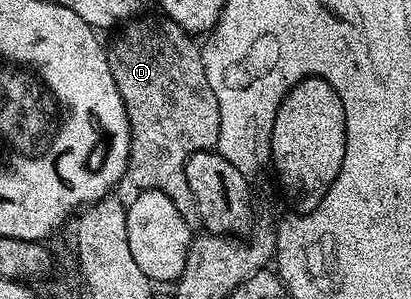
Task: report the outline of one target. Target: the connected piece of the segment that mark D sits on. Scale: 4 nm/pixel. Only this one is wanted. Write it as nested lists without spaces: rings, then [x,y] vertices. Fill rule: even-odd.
[[[133,19],[128,23],[120,26],[117,38],[113,42],[108,42],[107,52],[109,55],[109,66],[111,67],[111,79],[115,79],[115,87],[119,87],[119,95],[123,101],[123,107],[127,113],[129,120],[129,168],[127,170],[127,181],[134,185],[134,190],[154,189],[167,195],[168,199],[174,203],[175,208],[183,217],[183,221],[192,231],[201,229],[201,220],[199,219],[199,211],[195,207],[195,195],[191,195],[191,186],[187,184],[187,175],[185,174],[185,164],[187,159],[195,153],[195,151],[203,151],[204,149],[213,149],[219,139],[219,103],[215,99],[215,91],[211,91],[211,83],[207,83],[207,71],[203,67],[203,55],[201,54],[202,46],[196,45],[194,38],[186,33],[184,29],[180,29],[175,22],[168,19],[157,21],[141,21],[142,19]]]

